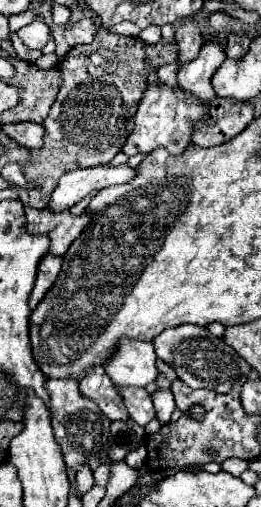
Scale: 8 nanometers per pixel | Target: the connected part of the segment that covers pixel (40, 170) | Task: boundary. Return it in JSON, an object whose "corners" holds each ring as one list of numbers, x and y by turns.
{"corners":[[99,29,89,45,75,45,67,53,67,57,57,65,59,71,63,73,61,91,55,103,51,105,47,121,43,123,43,127,47,129,47,141,43,149,31,149,31,167,29,165,23,167,23,175,27,177,27,193,33,209,47,207,51,189,57,185,63,173,81,167,105,165,119,153,123,141,133,129,135,109,147,91,149,73,155,71,159,65,173,61,175,61,175,43,161,41,159,45,143,45,143,41,139,41,137,37,125,37,125,35,109,33,105,29]]}

